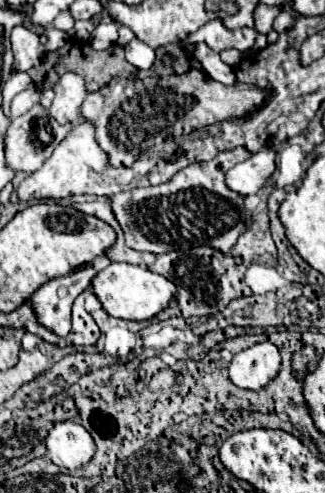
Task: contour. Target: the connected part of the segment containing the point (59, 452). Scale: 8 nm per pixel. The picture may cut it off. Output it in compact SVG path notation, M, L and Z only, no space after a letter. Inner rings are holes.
M59 422L49 430L47 456L59 468L75 470L91 462L95 456L95 442L81 424Z

